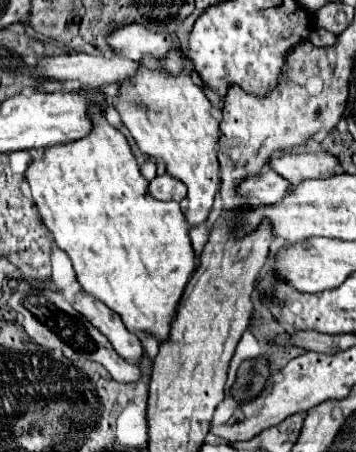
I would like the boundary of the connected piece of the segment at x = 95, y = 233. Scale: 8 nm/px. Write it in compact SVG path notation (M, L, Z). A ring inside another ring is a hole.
M98 110L92 112L92 120L94 128L86 138L50 146L46 148L44 158L30 162L26 180L32 190L32 200L36 202L44 224L54 232L58 248L72 260L82 288L118 312L130 332L148 334L158 342L164 342L170 336L170 326L184 288L196 270L188 222L178 202L158 202L148 194L148 182L138 170L138 162L126 138L112 128Z

